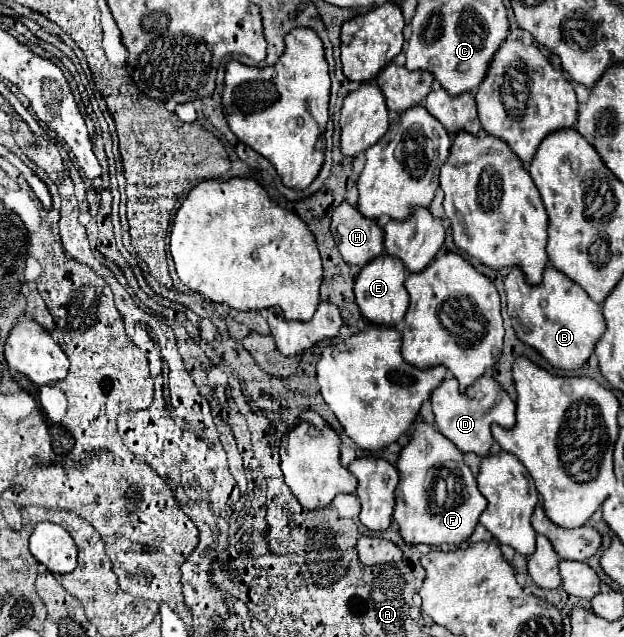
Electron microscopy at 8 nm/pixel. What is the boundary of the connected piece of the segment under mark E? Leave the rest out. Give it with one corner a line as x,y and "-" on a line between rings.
379,255
373,261
369,261
357,275
355,279
355,301
361,309
361,315
369,321
369,323
377,323
377,325
397,325
409,305
409,295
403,287
405,281
405,265
401,265
399,259
393,259
391,255

